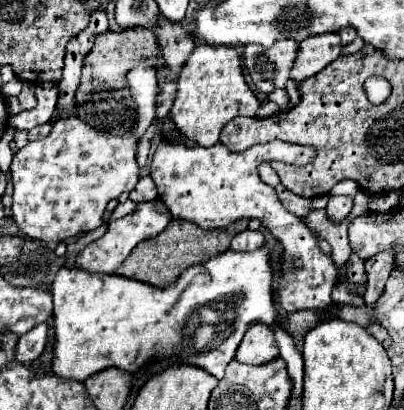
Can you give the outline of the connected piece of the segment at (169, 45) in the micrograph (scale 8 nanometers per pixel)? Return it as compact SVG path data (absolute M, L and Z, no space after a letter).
M161 18L157 40L159 40L167 68L171 70L173 76L179 76L183 64L187 62L189 54L195 48L193 40L189 40L189 32L183 30L179 24L169 24L165 18Z

